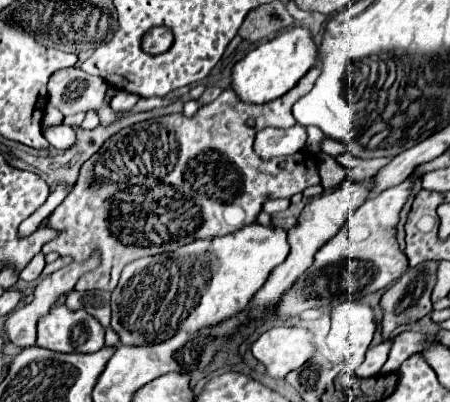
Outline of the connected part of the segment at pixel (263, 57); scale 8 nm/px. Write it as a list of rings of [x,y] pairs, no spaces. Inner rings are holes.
[[[293,26],[291,30],[275,36],[273,40],[251,50],[243,60],[233,66],[233,88],[243,102],[265,104],[287,94],[315,64],[319,58],[317,44],[309,28]]]

